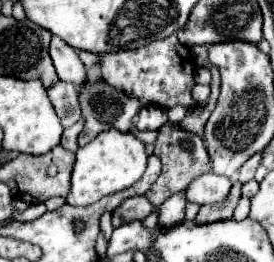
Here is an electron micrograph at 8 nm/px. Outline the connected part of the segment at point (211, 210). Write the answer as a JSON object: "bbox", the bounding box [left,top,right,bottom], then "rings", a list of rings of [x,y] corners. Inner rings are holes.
{"bbox":[194,182,240,224],"rings":[[[234,182],[232,190],[230,190],[230,196],[224,200],[224,202],[218,202],[218,204],[206,204],[200,208],[198,216],[194,218],[194,224],[210,224],[210,222],[220,222],[220,220],[228,220],[232,218],[232,212],[240,200],[240,184]]]}

